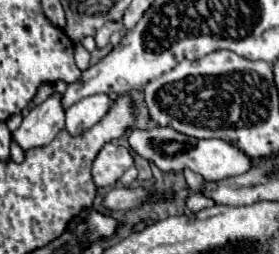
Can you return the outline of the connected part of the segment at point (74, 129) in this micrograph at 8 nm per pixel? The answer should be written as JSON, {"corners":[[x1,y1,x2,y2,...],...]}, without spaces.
{"corners":[[94,95,80,99,66,111,66,131,70,135,82,135,94,127,110,109,110,99,106,95]]}

